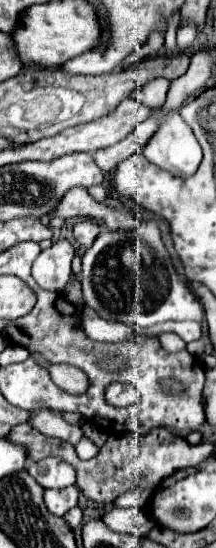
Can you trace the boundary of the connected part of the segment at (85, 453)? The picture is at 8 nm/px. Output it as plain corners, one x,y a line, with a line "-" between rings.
82,438
78,444
76,444
76,454
82,458
82,460
90,460
98,454
98,448
88,440
88,438

